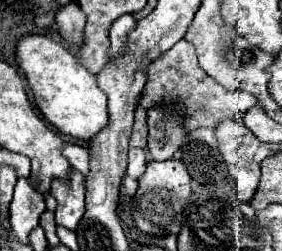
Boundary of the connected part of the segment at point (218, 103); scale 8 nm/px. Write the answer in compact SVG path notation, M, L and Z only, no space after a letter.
M185 39L179 41L169 51L161 53L157 59L149 61L145 67L147 83L141 95L139 105L149 109L151 105L157 105L161 101L173 101L175 97L183 97L187 109L191 109L191 119L187 123L189 129L199 127L217 127L223 119L237 117L241 119L245 111L257 103L257 99L251 93L245 91L227 91L219 83L211 81L201 69L199 69L198 58L193 46Z

